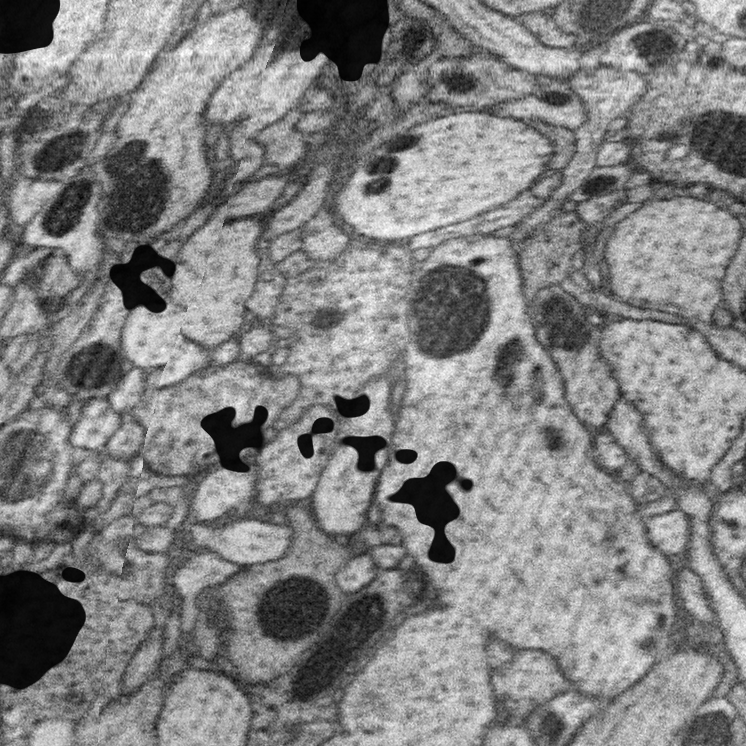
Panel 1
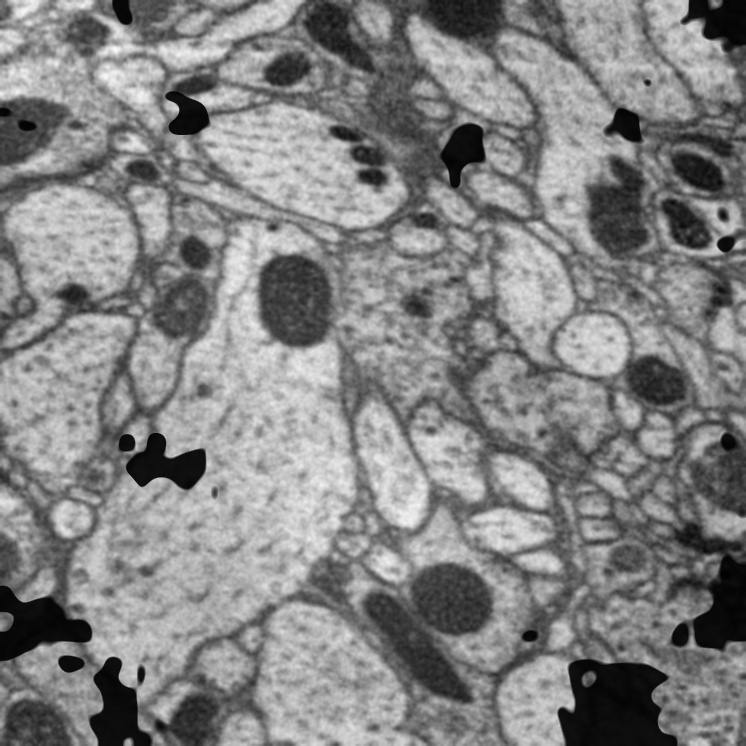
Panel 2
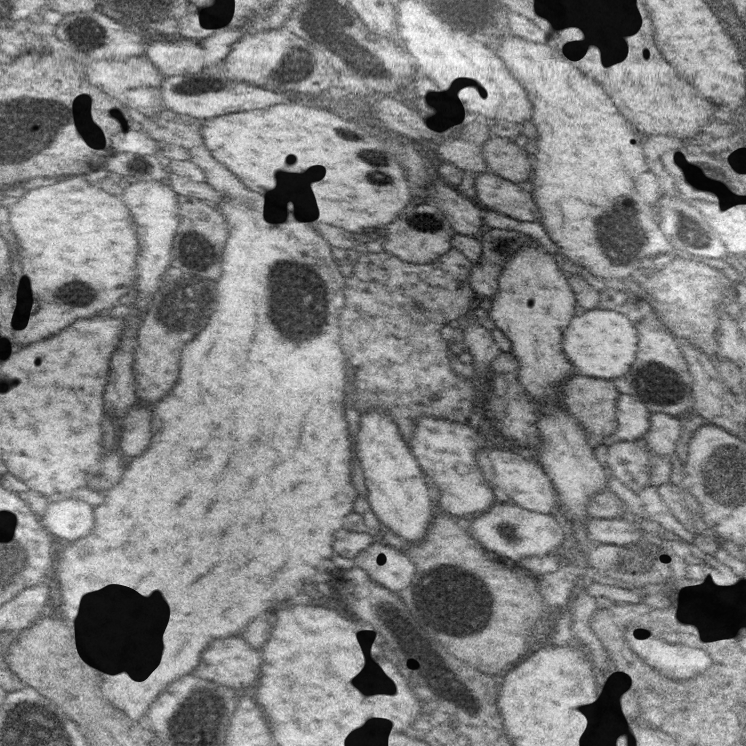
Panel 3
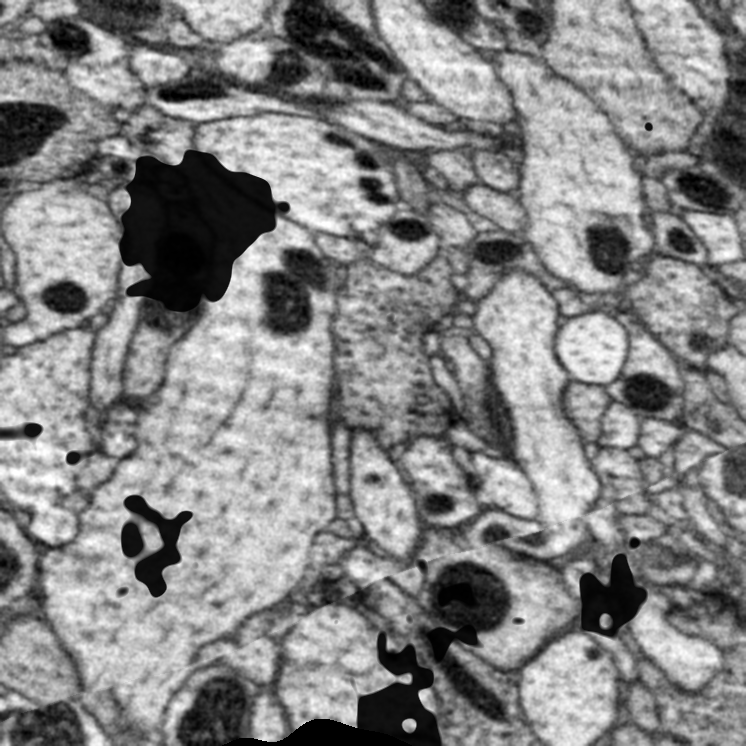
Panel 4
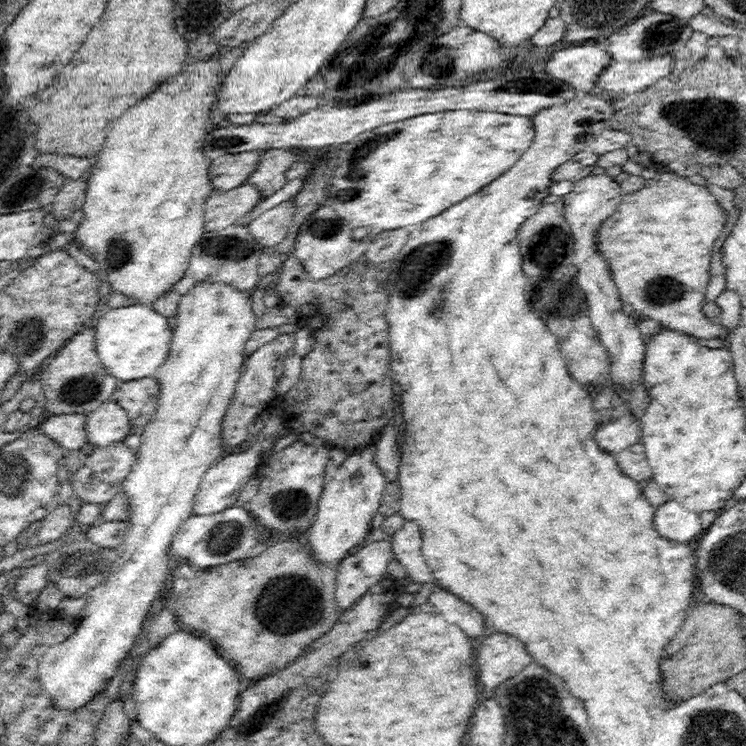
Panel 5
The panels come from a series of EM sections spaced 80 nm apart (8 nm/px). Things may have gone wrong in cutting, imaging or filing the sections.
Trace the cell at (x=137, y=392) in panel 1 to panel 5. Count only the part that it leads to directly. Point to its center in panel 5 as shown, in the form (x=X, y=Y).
(x=107, y=424)

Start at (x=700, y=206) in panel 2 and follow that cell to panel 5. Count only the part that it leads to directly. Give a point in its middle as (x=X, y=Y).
(x=7, y=238)

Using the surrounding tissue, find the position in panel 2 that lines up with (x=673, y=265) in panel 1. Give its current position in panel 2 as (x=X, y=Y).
(x=69, y=254)

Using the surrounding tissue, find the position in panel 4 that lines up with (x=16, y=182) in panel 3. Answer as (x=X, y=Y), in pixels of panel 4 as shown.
(x=2, y=187)

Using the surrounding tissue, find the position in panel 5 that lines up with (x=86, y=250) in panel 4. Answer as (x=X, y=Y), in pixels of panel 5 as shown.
(x=645, y=245)

